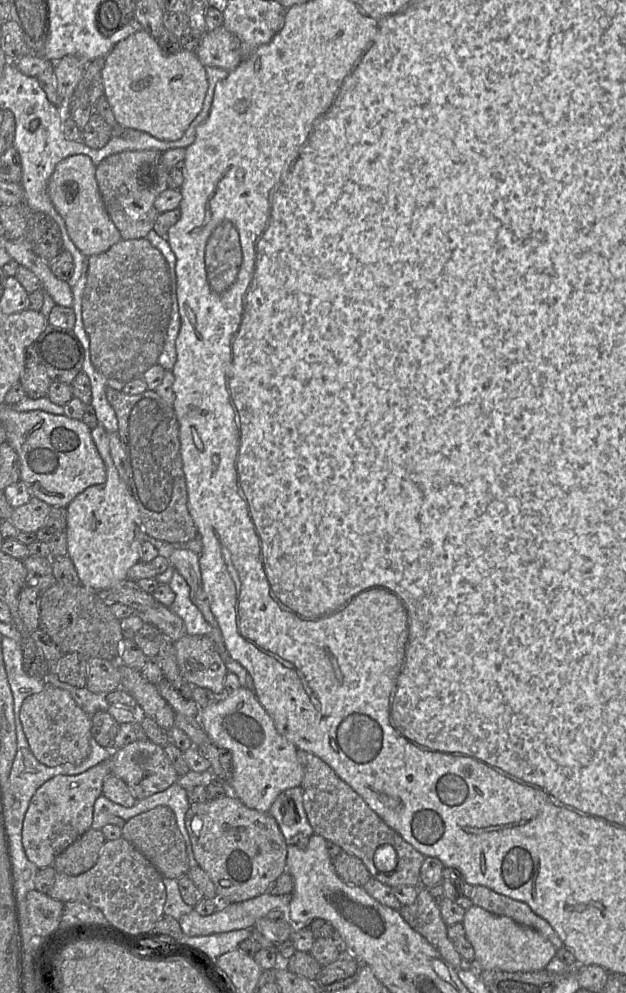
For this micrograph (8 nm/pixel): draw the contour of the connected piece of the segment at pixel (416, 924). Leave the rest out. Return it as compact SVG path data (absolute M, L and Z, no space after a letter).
M419 886L415 902L402 906L399 912L451 965L457 969L470 969L463 964L463 958L449 939L448 926L442 919L439 902L431 896L427 888Z

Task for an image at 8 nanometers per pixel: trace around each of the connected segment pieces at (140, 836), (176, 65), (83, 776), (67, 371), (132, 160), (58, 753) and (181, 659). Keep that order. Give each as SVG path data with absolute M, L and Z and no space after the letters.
M157 806L142 812L129 820L121 828L122 837L138 849L158 870L162 877L179 879L190 869L186 843L177 826L174 812L167 806Z
M144 29L117 43L106 55L102 79L117 124L163 141L176 141L184 135L202 110L208 91L206 68L194 51L166 54Z
M111 757L80 774L55 776L35 792L22 829L22 845L29 861L39 869L50 867L60 853L91 828L93 806L109 774Z
M48 324L34 344L38 363L52 382L71 385L84 362L83 346L73 330Z
M158 150L124 151L106 157L96 167L95 178L106 211L123 240L145 238L153 229L159 215L154 201L161 192L168 189L167 179L170 171L162 164L161 156L162 152Z
M46 683L41 692L23 701L19 717L30 750L40 763L49 767L79 764L88 756L92 737L91 716L77 705L68 691Z
M186 634L173 644L180 674L186 682L192 686L209 689L217 695L225 695L224 680L228 670L211 637Z

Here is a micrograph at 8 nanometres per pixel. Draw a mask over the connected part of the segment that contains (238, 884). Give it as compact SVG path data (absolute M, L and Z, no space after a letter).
M232 793L190 804L185 826L194 858L212 880L219 906L267 893L271 884L286 872L288 843L276 820L268 812L247 807Z

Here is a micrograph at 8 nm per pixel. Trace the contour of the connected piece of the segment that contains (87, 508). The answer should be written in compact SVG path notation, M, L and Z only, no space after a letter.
M101 424L91 429L97 450L105 464L107 478L102 484L89 486L66 507L67 556L77 571L80 584L94 591L105 593L116 583L128 578L129 569L140 561L140 546L148 538L143 530L137 502L120 477L110 454L108 433Z

